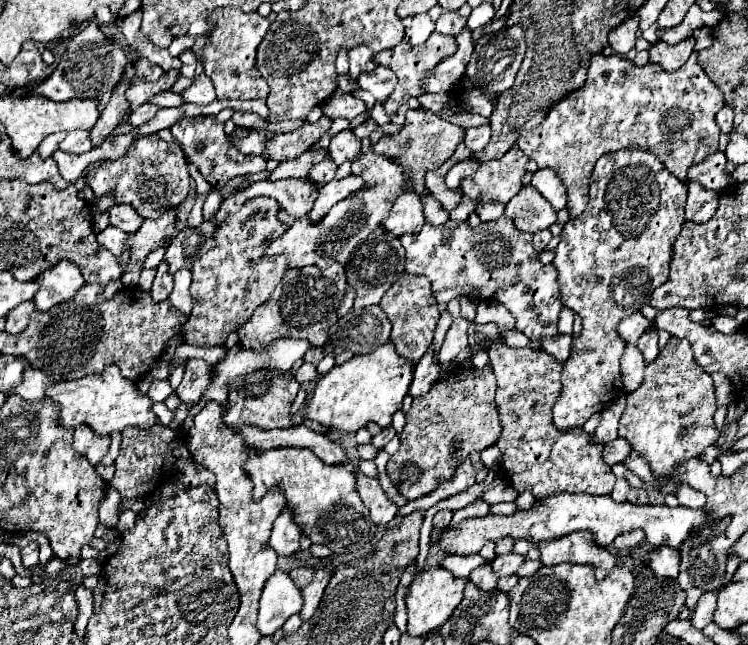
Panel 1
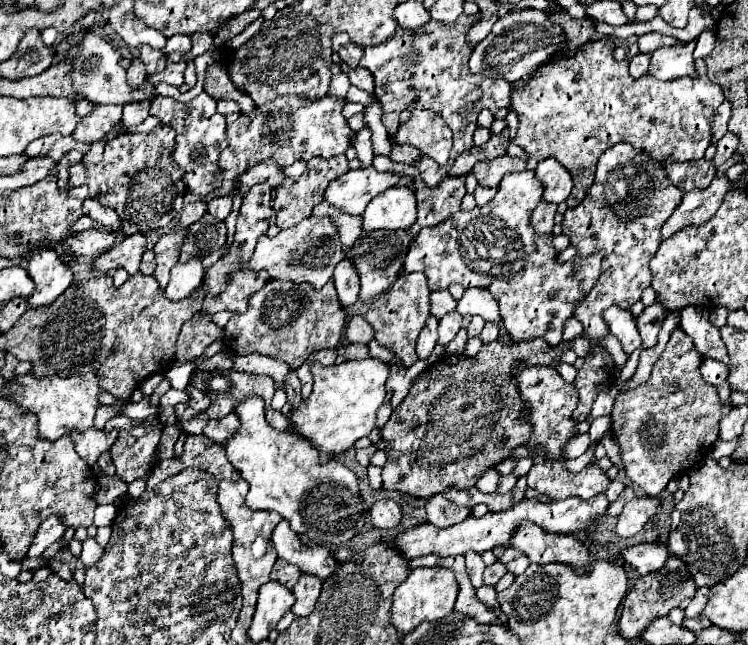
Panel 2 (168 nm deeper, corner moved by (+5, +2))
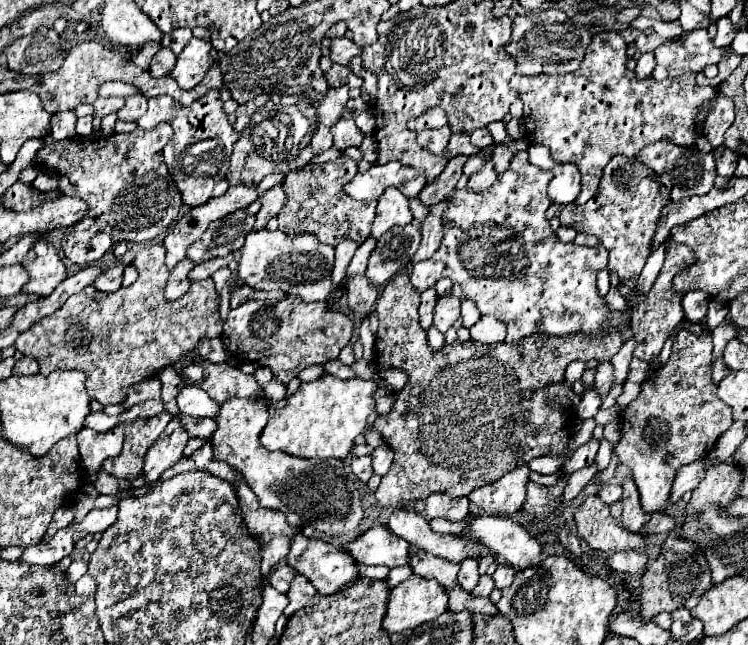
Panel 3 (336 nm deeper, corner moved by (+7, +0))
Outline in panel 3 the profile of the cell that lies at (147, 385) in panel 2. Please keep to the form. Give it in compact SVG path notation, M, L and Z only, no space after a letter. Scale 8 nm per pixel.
M158 378L142 380L140 384L136 384L136 388L130 388L122 406L124 406L124 410L128 410L130 406L152 400L152 398L160 398L160 380Z

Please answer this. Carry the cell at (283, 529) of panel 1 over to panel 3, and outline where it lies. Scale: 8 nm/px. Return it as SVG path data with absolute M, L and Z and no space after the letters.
M298 532L292 542L290 542L290 552L286 556L286 562L288 566L292 566L298 574L306 576L312 586L316 588L318 594L322 596L328 596L330 592L336 592L340 590L344 584L352 582L358 578L358 568L354 566L354 558L350 552L334 546L334 544L328 544L328 542L322 542L322 540L312 540L312 538L306 538L302 532Z

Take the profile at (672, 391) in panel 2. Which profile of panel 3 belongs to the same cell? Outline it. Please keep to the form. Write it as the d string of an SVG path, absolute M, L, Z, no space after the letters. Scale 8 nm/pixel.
M680 330L676 334L672 354L664 366L654 370L642 384L640 384L640 394L622 410L620 416L620 442L616 446L616 454L620 458L620 464L630 468L632 478L638 486L640 492L640 502L644 510L654 512L662 508L668 502L668 494L672 488L672 480L676 474L676 468L682 464L696 462L712 448L716 438L728 430L732 424L732 408L728 408L718 396L716 396L716 386L712 382L712 372L710 372L710 354L712 354L712 336L702 334L696 336L688 330Z

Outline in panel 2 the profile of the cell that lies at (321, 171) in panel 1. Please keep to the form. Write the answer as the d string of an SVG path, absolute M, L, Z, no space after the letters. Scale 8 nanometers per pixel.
M334 156L334 158L312 158L306 164L306 170L298 176L298 178L286 178L282 180L282 186L276 188L276 196L274 196L274 212L276 212L276 224L278 228L290 228L302 220L306 220L308 216L312 216L314 206L318 206L324 200L324 192L326 186L334 180L340 178L342 174L346 174L350 170L348 166L348 158L342 156Z

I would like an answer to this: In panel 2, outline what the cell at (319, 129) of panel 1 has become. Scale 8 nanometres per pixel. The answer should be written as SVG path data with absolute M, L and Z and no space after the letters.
M276 98L268 102L266 110L254 108L252 114L240 114L234 124L228 124L228 146L220 154L222 178L236 180L246 166L260 164L262 160L274 160L278 166L290 166L296 160L308 162L314 156L334 158L344 154L350 142L350 126L342 116L344 98Z

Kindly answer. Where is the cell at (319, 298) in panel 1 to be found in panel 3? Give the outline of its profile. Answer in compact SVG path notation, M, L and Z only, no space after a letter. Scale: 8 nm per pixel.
M290 294L282 300L246 300L236 310L230 310L222 342L236 362L268 366L276 380L288 384L300 370L338 358L340 350L352 338L352 326L352 320L336 308L330 308L328 302L306 304Z

